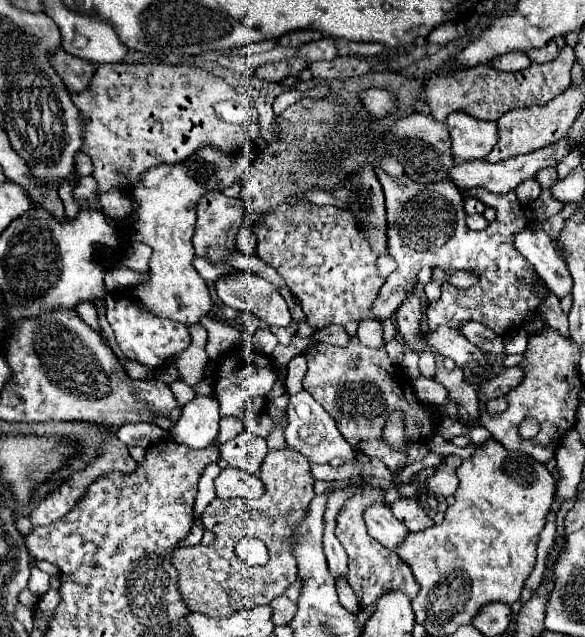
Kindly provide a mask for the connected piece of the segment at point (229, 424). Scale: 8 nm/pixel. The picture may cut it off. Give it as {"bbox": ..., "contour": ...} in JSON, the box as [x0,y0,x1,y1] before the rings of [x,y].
{"bbox":[220,417,244,443],"contour":[[[223,417],[220,429],[222,429],[222,433],[220,433],[220,443],[222,443],[236,437],[244,429],[244,425],[236,417]]]}

